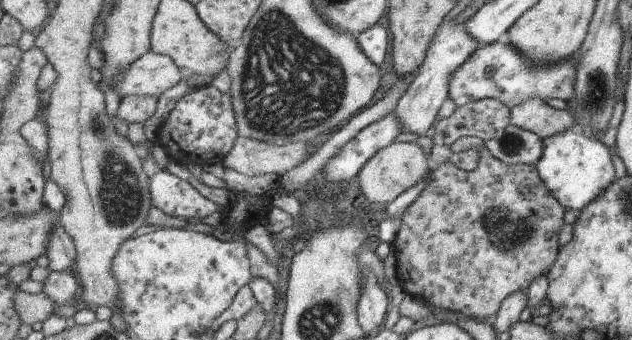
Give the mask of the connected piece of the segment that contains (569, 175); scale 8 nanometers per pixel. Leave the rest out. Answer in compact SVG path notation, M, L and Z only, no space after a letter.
M568 130L566 133L542 141L542 154L534 163L543 183L549 187L555 199L565 209L581 211L616 178L610 153L600 139L585 137L579 130Z

